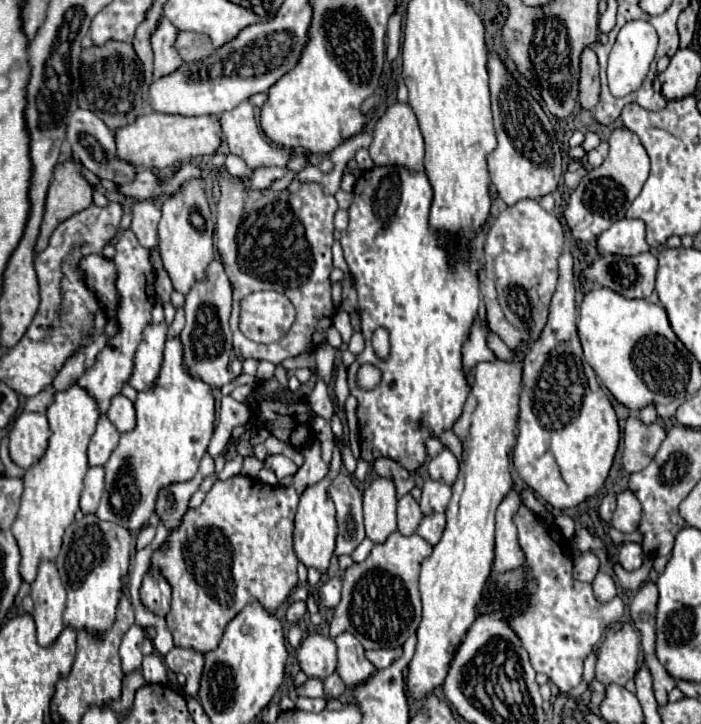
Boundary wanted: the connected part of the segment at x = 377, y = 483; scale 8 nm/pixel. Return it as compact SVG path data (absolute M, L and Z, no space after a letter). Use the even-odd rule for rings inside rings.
M375 477L363 493L363 511L365 511L365 533L367 537L379 545L387 541L387 535L391 535L397 529L397 497L395 497L395 487L389 479Z

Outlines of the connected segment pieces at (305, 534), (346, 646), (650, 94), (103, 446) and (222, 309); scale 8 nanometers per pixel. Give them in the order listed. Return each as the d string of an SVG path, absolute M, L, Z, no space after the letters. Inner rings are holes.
M334 439L333 456L330 463L329 475L307 487L301 495L301 501L299 501L299 509L297 509L297 515L295 515L295 531L293 531L293 545L295 545L295 555L297 559L307 567L307 569L317 569L319 573L325 573L329 569L329 561L333 557L333 551L335 551L335 539L337 539L337 519L335 519L335 507L331 503L331 497L327 493L327 487L329 487L329 481L340 473L342 465L342 454L339 443Z
M343 633L335 637L335 643L337 643L337 657L339 657L337 673L349 691L351 687L355 687L355 683L363 683L363 679L371 679L371 675L375 675L377 669L365 659L363 645L359 643L357 637Z
M647 81L647 83L649 83L649 89L643 91L643 97L639 95L637 103L643 103L643 107L649 109L649 111L659 111L659 109L663 109L663 107L667 105L667 101L663 99L661 93L655 93L655 91L653 91L653 87L651 87L653 81ZM641 99L643 99L643 101L641 101Z
M99 417L97 431L89 443L89 465L103 467L111 457L111 451L115 451L115 443L119 443L117 429L107 417Z
M211 261L207 267L207 279L195 283L195 287L185 297L185 327L181 331L183 343L183 367L187 367L189 375L195 379L203 379L211 389L219 389L223 383L231 381L231 373L227 363L233 355L231 331L229 331L229 315L231 315L231 283L223 271L221 261Z

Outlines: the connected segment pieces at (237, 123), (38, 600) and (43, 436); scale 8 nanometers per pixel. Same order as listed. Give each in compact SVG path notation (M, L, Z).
M243 101L231 111L221 115L223 135L227 137L229 151L241 157L251 171L259 167L285 167L289 159L289 151L271 145L259 133L255 121L255 107L249 101Z
M41 563L37 579L31 585L31 597L35 603L35 627L41 647L51 647L63 633L63 607L67 603L65 587L59 579L55 563Z
M29 411L21 413L15 419L13 431L9 435L11 459L19 467L29 469L45 455L49 437L51 437L51 429L45 415L29 413Z

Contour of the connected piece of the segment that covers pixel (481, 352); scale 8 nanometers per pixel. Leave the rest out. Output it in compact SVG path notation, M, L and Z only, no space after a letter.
M477 317L471 325L471 331L463 343L463 371L467 373L469 381L473 379L473 369L477 363L495 361L495 353L489 349L489 327L485 317Z

